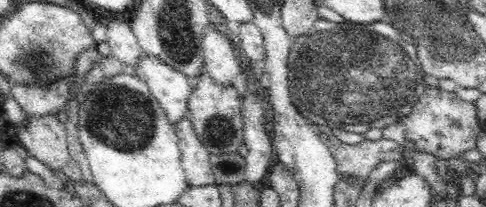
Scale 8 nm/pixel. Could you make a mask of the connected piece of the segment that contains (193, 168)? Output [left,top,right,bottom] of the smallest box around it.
[175,115,215,189]

